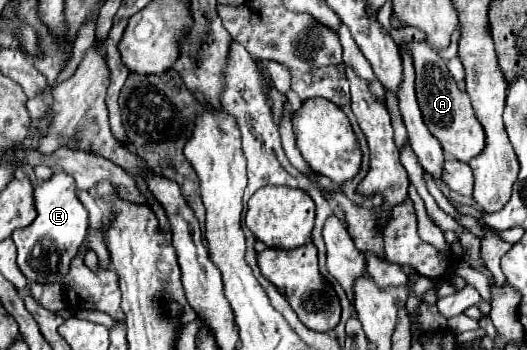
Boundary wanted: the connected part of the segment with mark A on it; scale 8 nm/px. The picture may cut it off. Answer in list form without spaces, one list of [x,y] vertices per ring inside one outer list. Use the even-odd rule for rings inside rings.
[[[412,41],[404,47],[408,55],[412,57],[414,71],[416,71],[416,97],[418,105],[424,117],[426,127],[430,133],[440,141],[446,155],[452,155],[452,159],[468,163],[470,159],[478,157],[482,149],[486,147],[486,133],[480,125],[480,121],[474,115],[474,109],[470,105],[470,99],[466,93],[462,93],[456,85],[456,81],[450,77],[446,61],[430,51],[430,47],[424,41]]]

